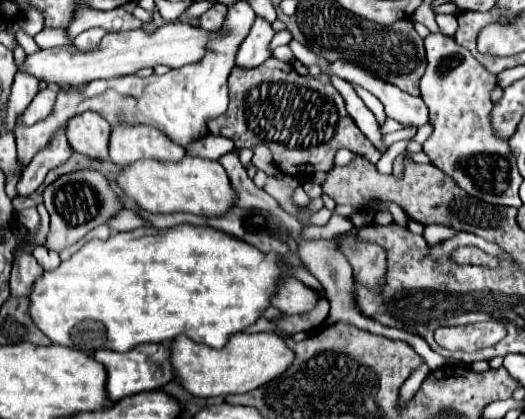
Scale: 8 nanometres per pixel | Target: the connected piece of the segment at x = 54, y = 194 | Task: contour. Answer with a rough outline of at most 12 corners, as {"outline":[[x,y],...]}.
{"outline":[[93,169],[45,187],[45,245],[57,251],[109,223],[121,197]]}

